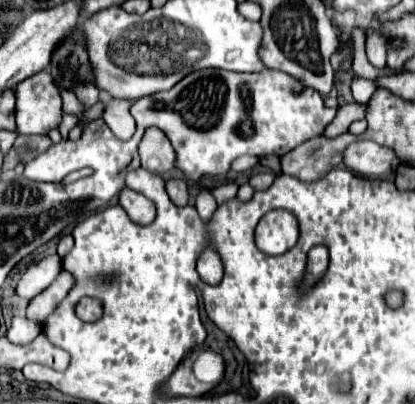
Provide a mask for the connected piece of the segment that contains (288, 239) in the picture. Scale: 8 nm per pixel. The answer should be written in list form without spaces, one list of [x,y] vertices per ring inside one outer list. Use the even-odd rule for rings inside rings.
[[[274,209],[265,214],[256,227],[256,245],[262,253],[282,255],[298,241],[298,221],[292,213]]]

